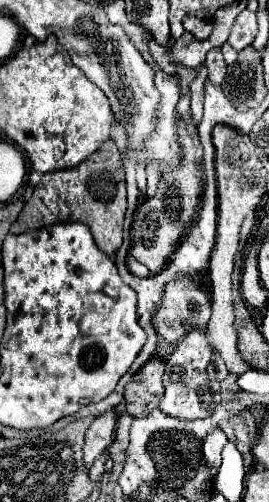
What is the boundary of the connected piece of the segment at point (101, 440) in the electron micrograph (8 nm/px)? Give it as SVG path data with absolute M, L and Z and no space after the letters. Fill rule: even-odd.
M109 410L93 420L85 434L85 444L83 444L83 460L85 460L85 470L91 468L93 460L103 454L103 450L109 448L113 442L113 430L115 430L115 420L117 412Z

